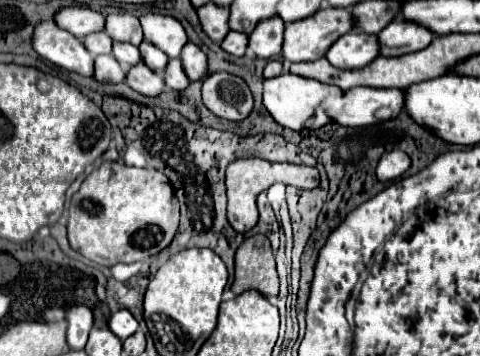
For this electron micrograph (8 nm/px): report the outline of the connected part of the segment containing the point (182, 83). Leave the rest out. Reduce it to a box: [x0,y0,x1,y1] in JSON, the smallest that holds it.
[165,60,191,90]

